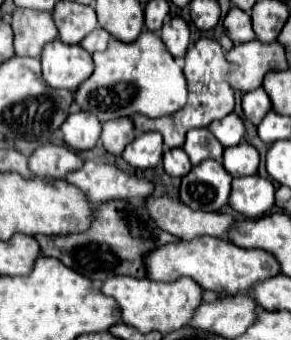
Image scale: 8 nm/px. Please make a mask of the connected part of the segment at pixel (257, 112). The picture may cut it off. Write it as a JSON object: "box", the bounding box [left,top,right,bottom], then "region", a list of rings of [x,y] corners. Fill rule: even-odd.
{"box":[241,89,271,125],"region":[[[255,89],[255,91],[243,95],[241,107],[243,107],[245,117],[247,117],[253,125],[259,125],[259,123],[263,121],[263,117],[271,111],[271,99],[269,99],[269,95],[265,93],[265,89]]]}

